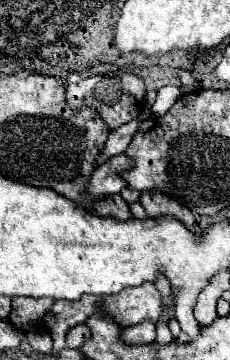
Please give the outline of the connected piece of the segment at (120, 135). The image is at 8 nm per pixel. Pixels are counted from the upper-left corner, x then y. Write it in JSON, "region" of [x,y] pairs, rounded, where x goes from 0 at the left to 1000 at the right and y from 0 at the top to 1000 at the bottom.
{"region":[[[596,325],[587,336],[535,347],[535,353],[509,353],[500,364],[474,369],[474,381],[465,381],[465,392],[457,392],[457,408],[439,414],[439,431],[422,436],[422,464],[430,464],[439,453],[457,453],[474,436],[491,436],[491,431],[509,431],[509,425],[535,425],[535,419],[552,414],[552,403],[561,403],[578,369],[596,364],[596,347],[613,339],[617,333]]]}

